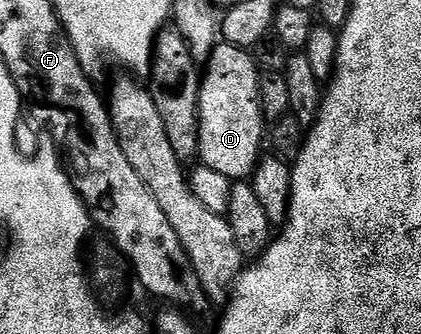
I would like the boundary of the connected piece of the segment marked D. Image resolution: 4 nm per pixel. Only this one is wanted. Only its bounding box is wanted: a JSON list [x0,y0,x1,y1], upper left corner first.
[199,42,266,182]

